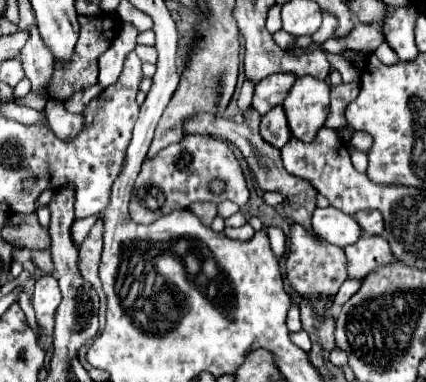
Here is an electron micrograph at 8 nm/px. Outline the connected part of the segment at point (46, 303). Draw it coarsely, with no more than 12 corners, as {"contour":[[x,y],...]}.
{"contour":[[52,275],[36,279],[32,305],[40,345],[52,345],[62,293]]}

